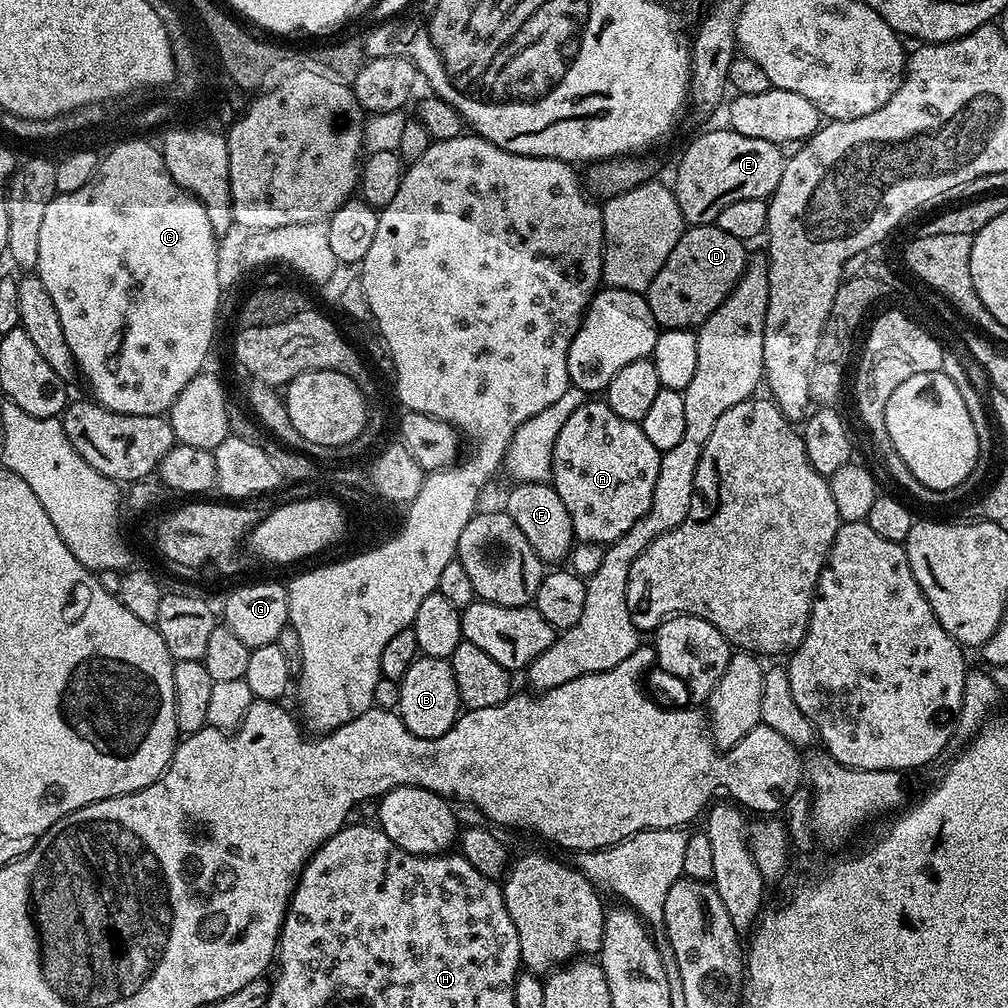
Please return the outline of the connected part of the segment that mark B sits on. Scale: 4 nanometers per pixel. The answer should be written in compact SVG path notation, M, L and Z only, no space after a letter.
M421 655L406 670L406 674L398 681L400 685L400 721L418 738L438 738L446 734L456 724L456 717L462 711L458 698L458 686L454 682L454 670L448 660Z

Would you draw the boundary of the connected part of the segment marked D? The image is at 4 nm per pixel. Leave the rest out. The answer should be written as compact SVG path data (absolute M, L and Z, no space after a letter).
M716 223L685 227L678 246L670 250L670 258L658 270L646 293L648 305L657 325L665 328L699 329L710 314L714 314L744 273L750 255L745 241L726 234Z

